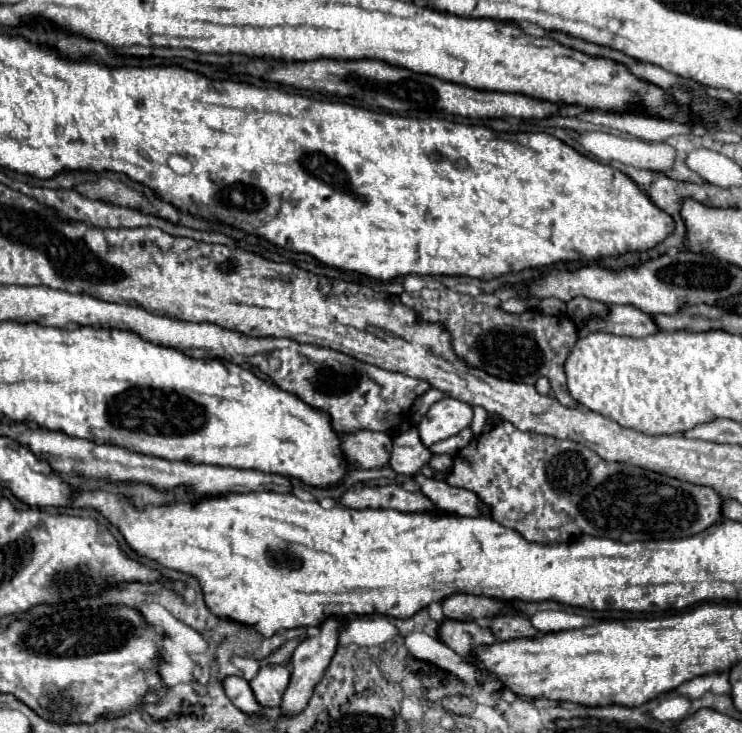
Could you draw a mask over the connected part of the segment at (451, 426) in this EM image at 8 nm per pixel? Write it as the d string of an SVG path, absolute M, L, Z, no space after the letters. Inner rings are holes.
M442 398L434 402L428 414L420 420L418 432L424 446L432 446L444 438L460 434L464 428L472 424L472 406L456 400Z

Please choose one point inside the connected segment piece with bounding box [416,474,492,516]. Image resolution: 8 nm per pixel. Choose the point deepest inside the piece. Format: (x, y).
(458, 501)

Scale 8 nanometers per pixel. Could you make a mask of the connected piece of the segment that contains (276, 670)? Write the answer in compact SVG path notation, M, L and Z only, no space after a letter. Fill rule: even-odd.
M264 664L258 674L250 680L250 688L262 708L274 708L280 704L280 698L290 682L290 672L280 664Z

